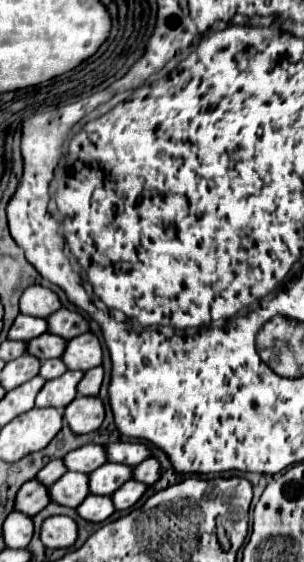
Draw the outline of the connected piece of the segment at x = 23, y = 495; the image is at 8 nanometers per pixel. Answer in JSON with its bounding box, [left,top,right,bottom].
[16,479,50,517]

